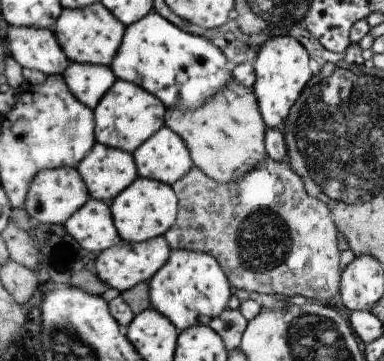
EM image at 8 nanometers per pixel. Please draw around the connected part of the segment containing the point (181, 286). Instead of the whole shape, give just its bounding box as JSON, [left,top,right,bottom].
[148,250,231,331]

